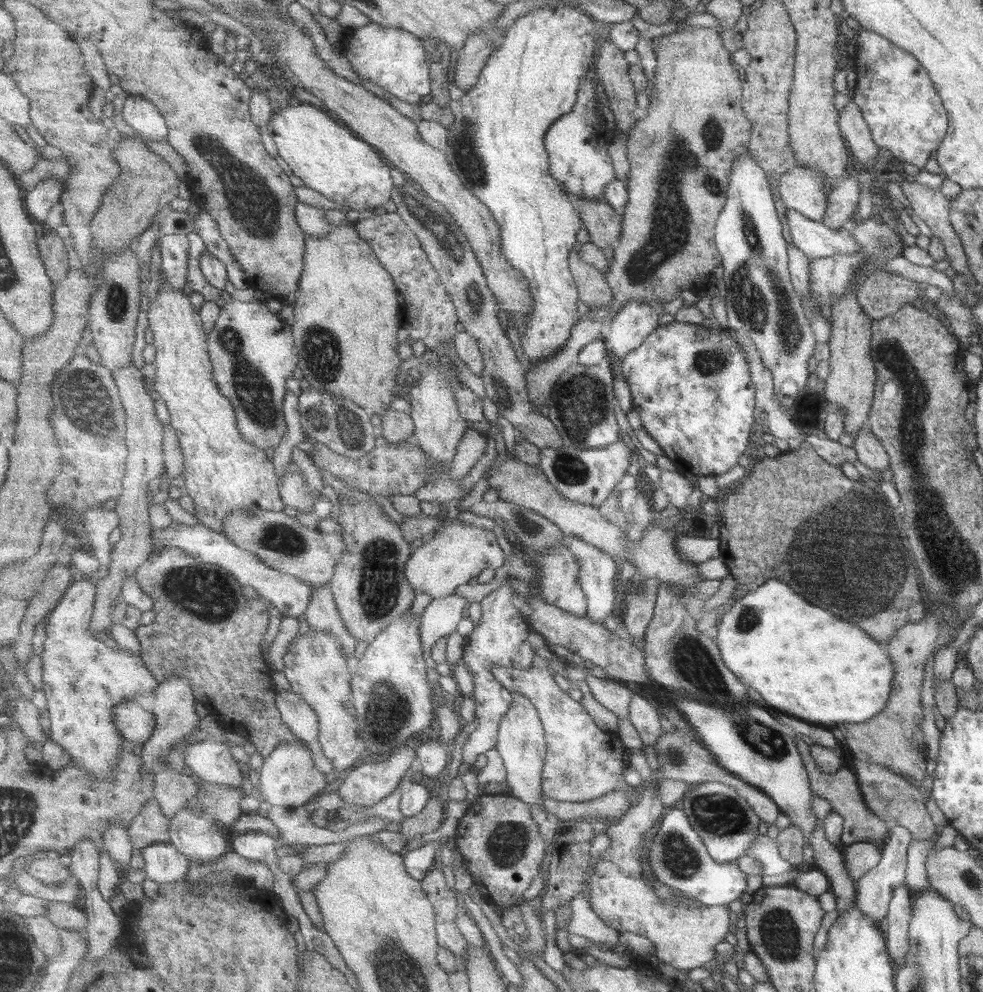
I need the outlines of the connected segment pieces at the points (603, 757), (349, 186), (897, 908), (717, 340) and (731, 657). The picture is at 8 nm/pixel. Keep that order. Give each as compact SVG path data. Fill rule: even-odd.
M539 664L532 669L494 667L494 674L511 692L522 692L538 708L543 720L548 743L548 756L542 784L548 796L562 802L590 802L622 790L630 796L632 806L638 806L642 795L637 786L626 782L626 768L630 749L620 734L606 732L594 722L582 702L574 700L558 686L554 673Z
M307 103L288 105L275 111L267 132L276 141L280 157L288 163L294 175L310 188L345 204L350 214L373 211L390 202L396 189L392 166L382 160L372 144L360 140L352 129L340 126L331 113Z
M900 885L894 888L893 896L889 902L888 909L888 930L886 930L886 946L889 956L892 958L892 963L894 964L894 970L897 968L893 960L898 960L898 958L905 958L906 953L910 950L910 937L908 937L908 926L910 924L910 908L912 906L913 893L905 885Z
M674 321L668 323L664 327L657 328L640 348L630 352L630 355L623 360L623 375L630 384L631 392L634 400L634 407L641 415L643 426L647 432L659 443L661 448L676 466L676 470L682 473L692 473L698 476L710 476L710 474L724 474L728 472L736 462L738 456L748 449L748 438L750 436L750 426L756 417L756 396L757 388L753 382L750 367L750 355L738 344L738 340L734 340L732 336L728 336L726 332L721 331L714 334L708 328L707 324L699 325L695 323Z
M768 580L762 588L758 588L754 592L739 594L725 606L725 614L722 616L722 620L720 620L720 626L718 626L718 645L721 647L722 656L725 657L725 664L734 671L735 675L738 675L738 678L744 679L745 681L743 682L754 688L771 709L792 715L806 722L815 722L823 725L861 723L872 718L875 714L883 712L891 696L892 680L894 680L894 663L890 659L889 652L885 650L885 645L870 638L856 624L844 622L844 620L836 618L834 614L808 604L804 598L800 598L796 592L792 592L790 586L786 586L784 582L778 582L778 580Z

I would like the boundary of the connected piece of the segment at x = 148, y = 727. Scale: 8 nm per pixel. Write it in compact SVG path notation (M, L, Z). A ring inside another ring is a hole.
M136 700L117 705L117 724L130 745L144 745L158 727L158 718L146 712Z

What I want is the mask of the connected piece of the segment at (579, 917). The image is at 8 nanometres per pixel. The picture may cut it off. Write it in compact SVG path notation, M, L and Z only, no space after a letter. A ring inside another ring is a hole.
M582 894L570 902L572 914L568 920L566 930L568 934L576 934L601 942L606 950L614 950L621 932L607 925L602 917L592 908L588 898Z

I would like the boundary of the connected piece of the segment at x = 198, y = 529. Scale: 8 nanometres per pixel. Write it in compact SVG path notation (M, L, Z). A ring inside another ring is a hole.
M176 521L175 524L172 524L166 530L153 530L152 536L155 546L182 547L182 549L186 549L192 555L203 558L209 564L222 566L232 573L233 576L236 576L243 586L253 587L258 594L272 602L282 615L286 617L294 616L301 618L300 616L306 615L314 594L317 592L316 586L304 582L304 580L292 574L268 566L261 560L258 553L238 546L225 533L218 532L202 523L190 526Z

